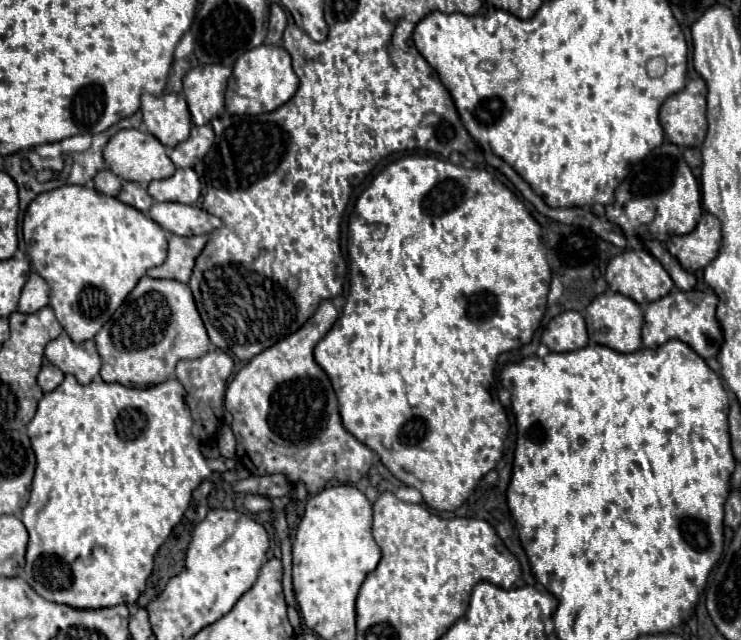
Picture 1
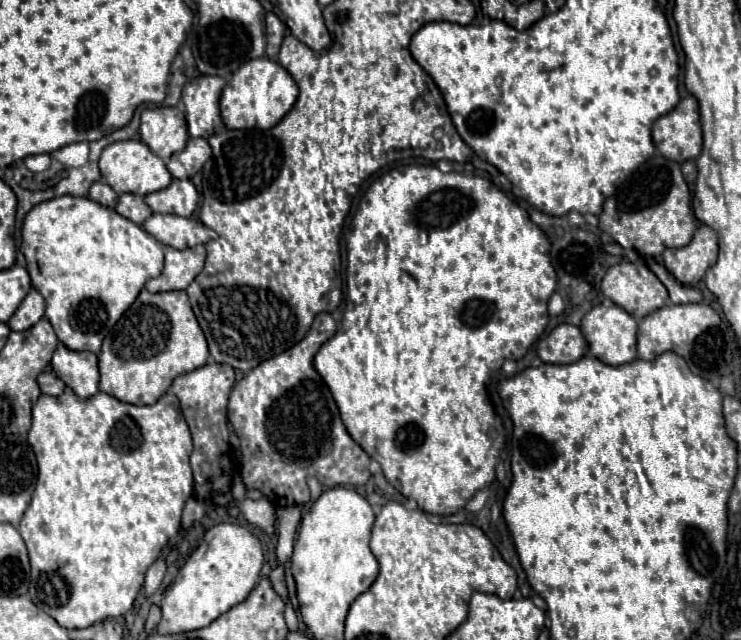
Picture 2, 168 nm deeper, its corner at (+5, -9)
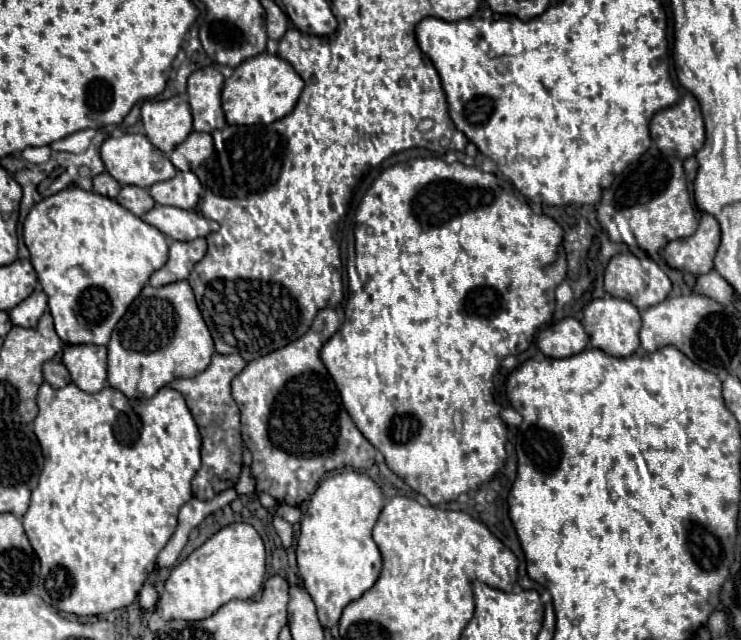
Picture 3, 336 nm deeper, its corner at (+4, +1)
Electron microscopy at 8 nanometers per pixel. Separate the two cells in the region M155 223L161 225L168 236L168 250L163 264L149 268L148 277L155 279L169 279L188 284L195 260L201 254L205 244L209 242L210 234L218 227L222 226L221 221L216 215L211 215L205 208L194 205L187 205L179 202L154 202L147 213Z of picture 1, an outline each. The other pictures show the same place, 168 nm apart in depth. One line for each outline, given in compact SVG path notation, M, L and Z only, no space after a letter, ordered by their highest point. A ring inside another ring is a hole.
M154 202L147 214L169 234L182 237L211 234L222 226L216 215L211 215L205 208L199 208L195 204Z
M169 234L168 250L163 264L149 268L148 277L169 279L188 284L195 260L201 254L205 244L209 242L210 234L182 237Z

